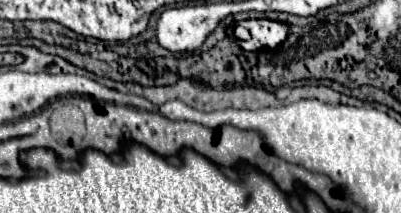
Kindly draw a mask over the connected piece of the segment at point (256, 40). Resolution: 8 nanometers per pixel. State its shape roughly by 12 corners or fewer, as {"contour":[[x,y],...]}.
{"contour":[[245,20],[251,32],[243,50],[277,48],[287,40],[281,20]]}

